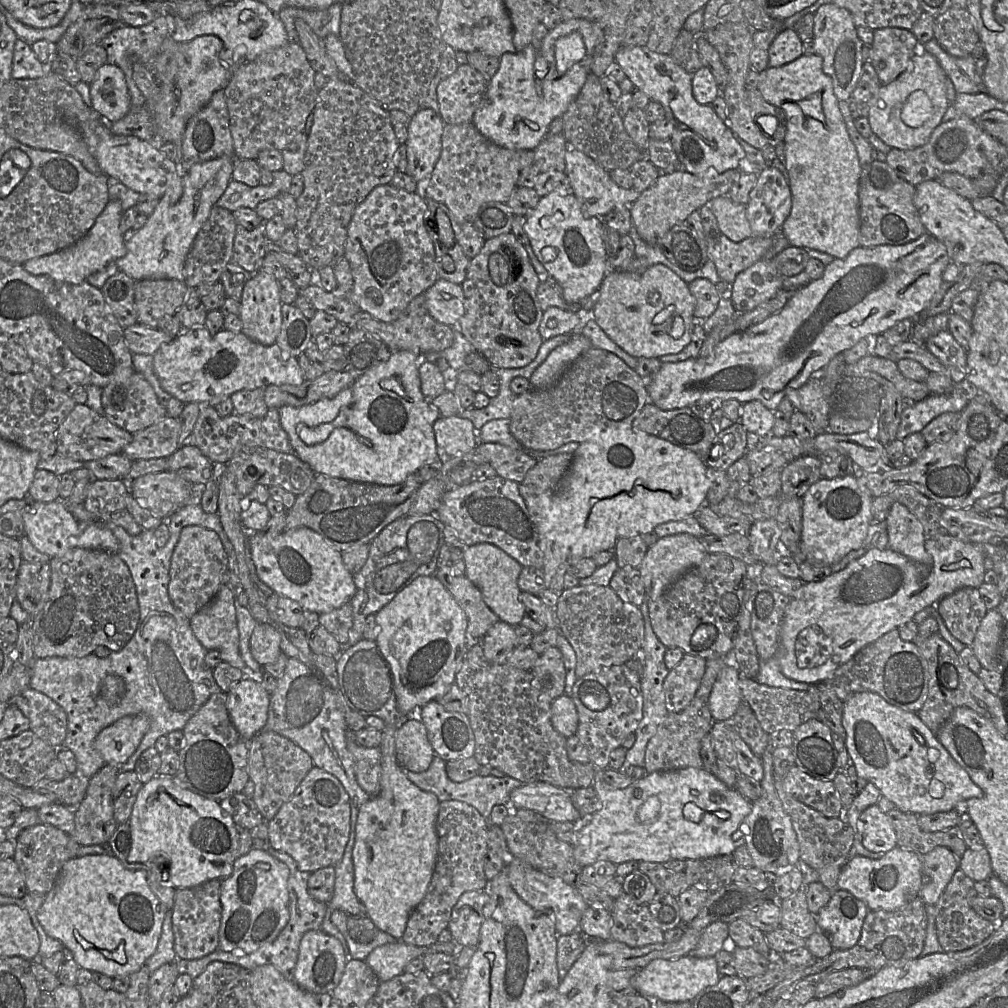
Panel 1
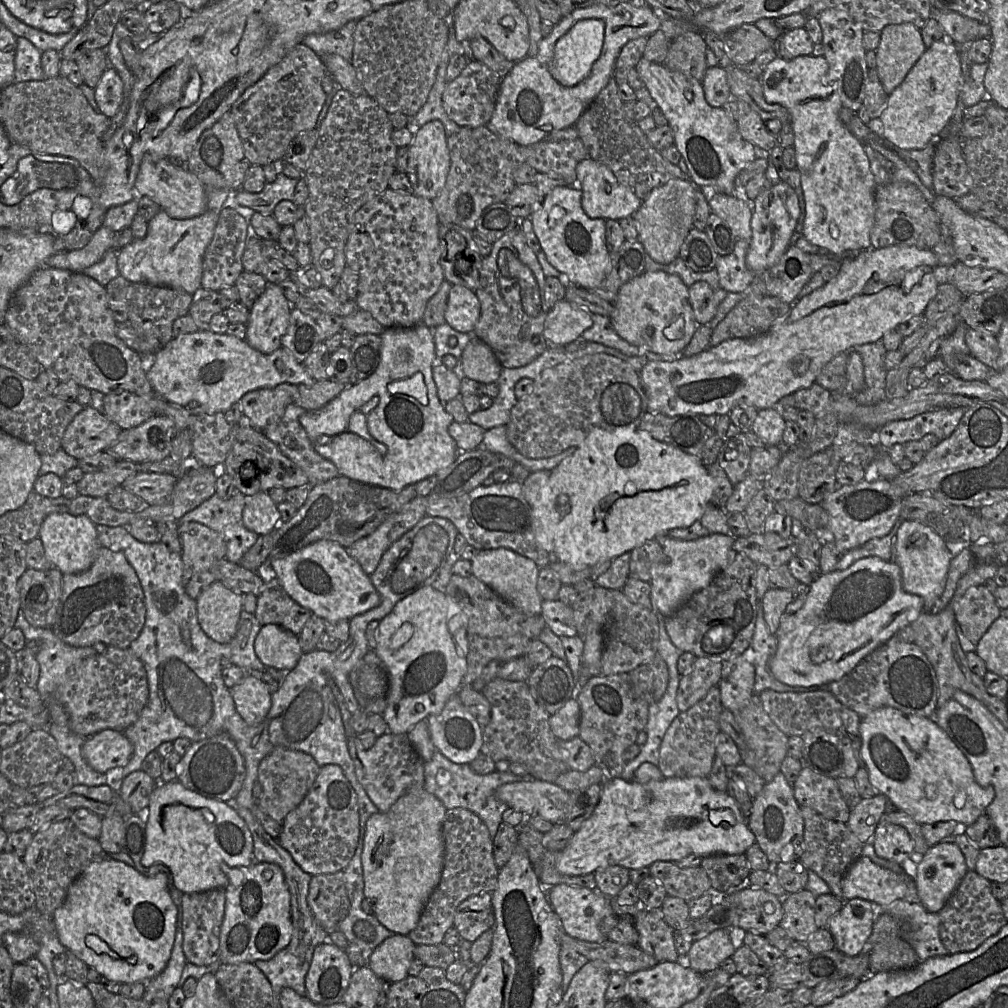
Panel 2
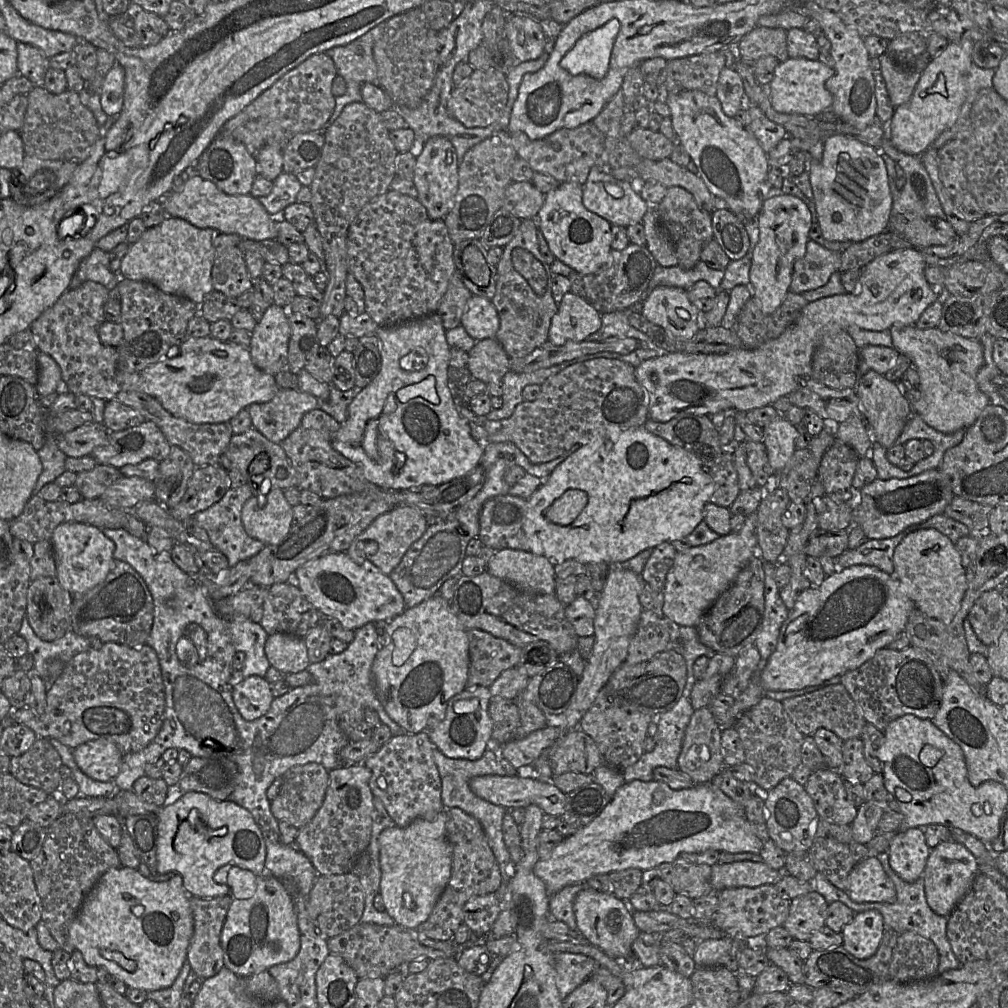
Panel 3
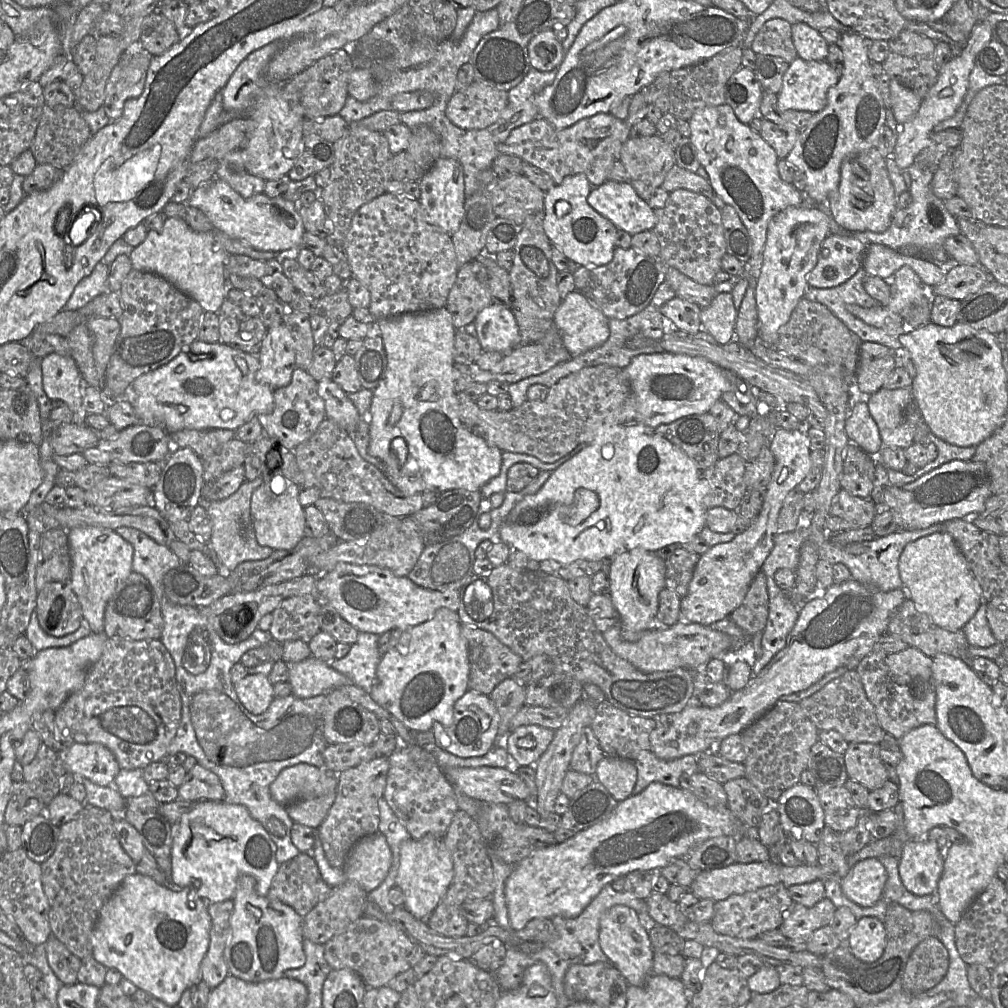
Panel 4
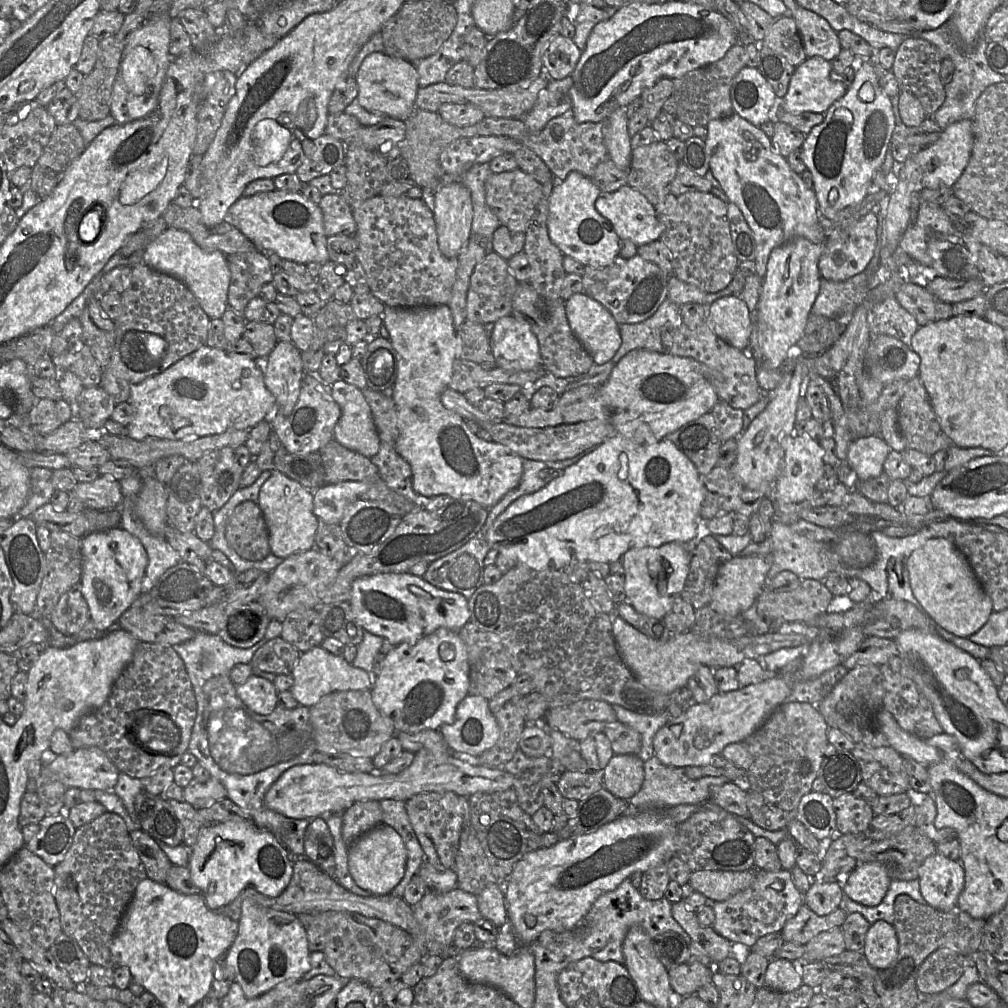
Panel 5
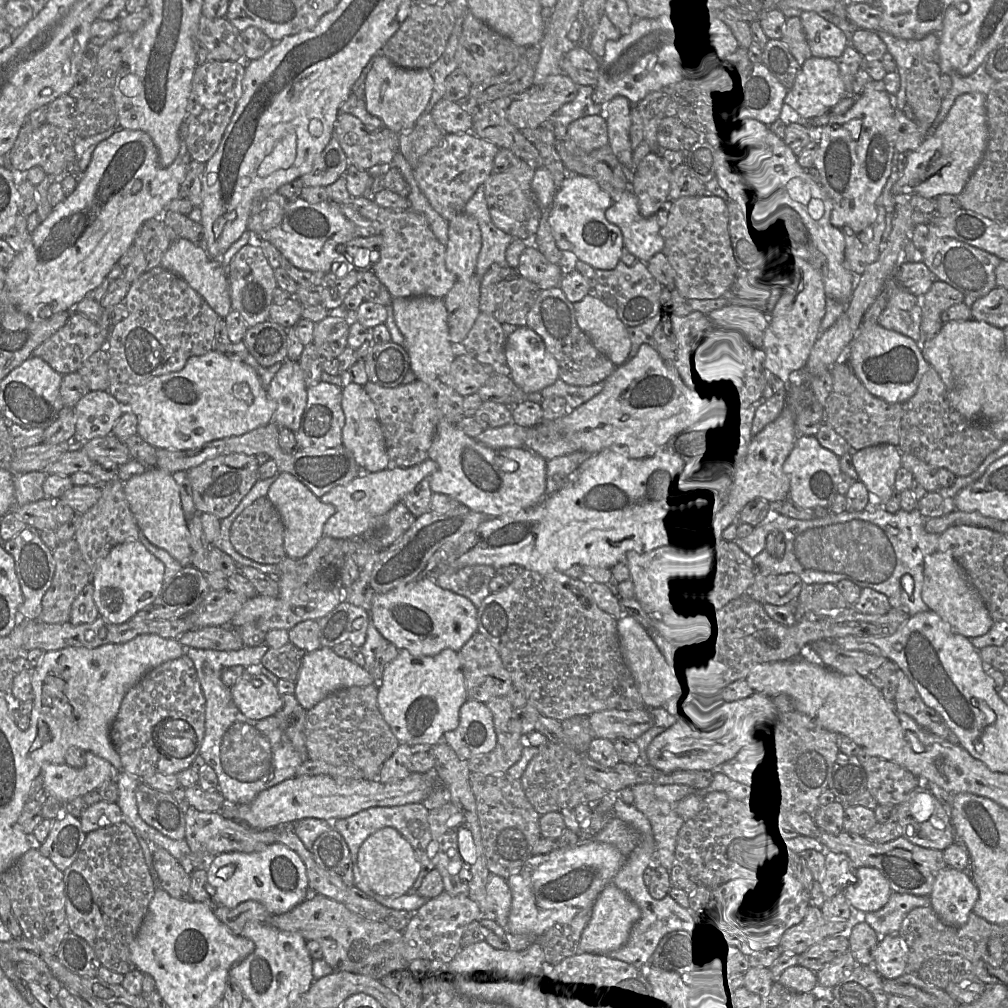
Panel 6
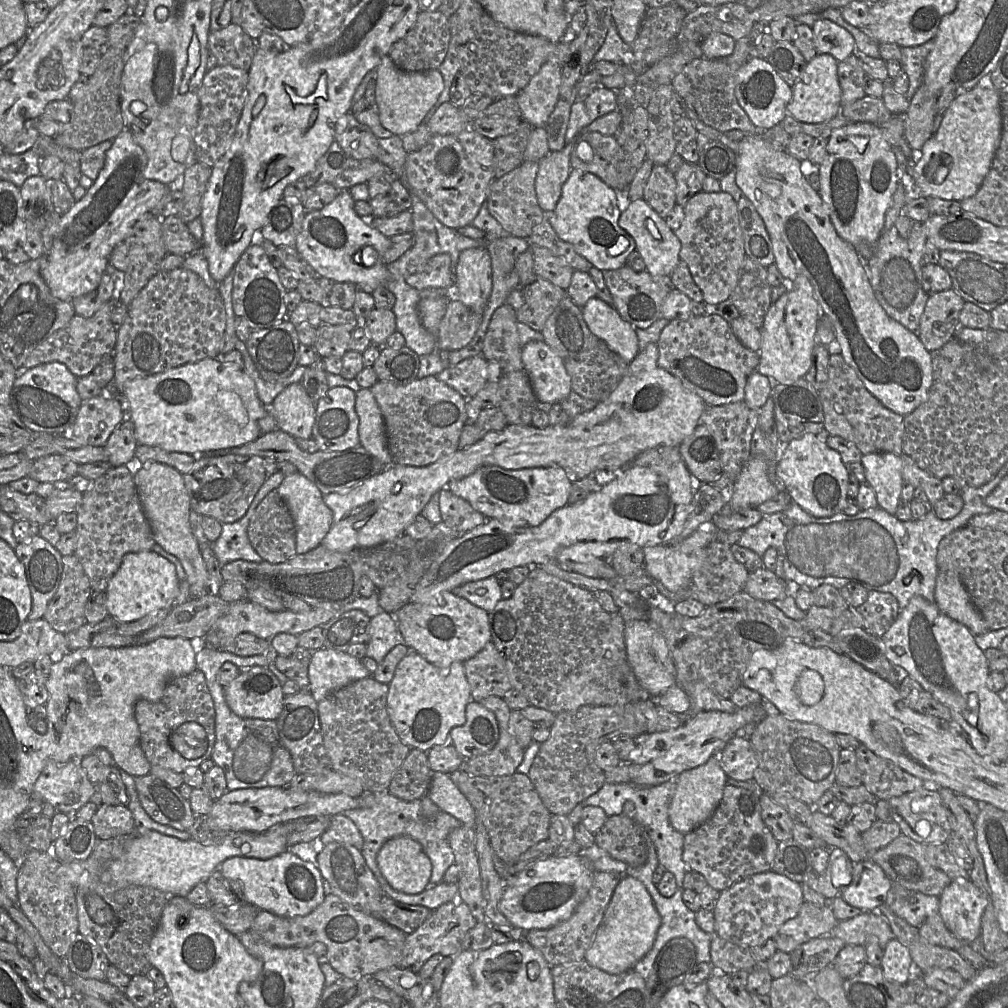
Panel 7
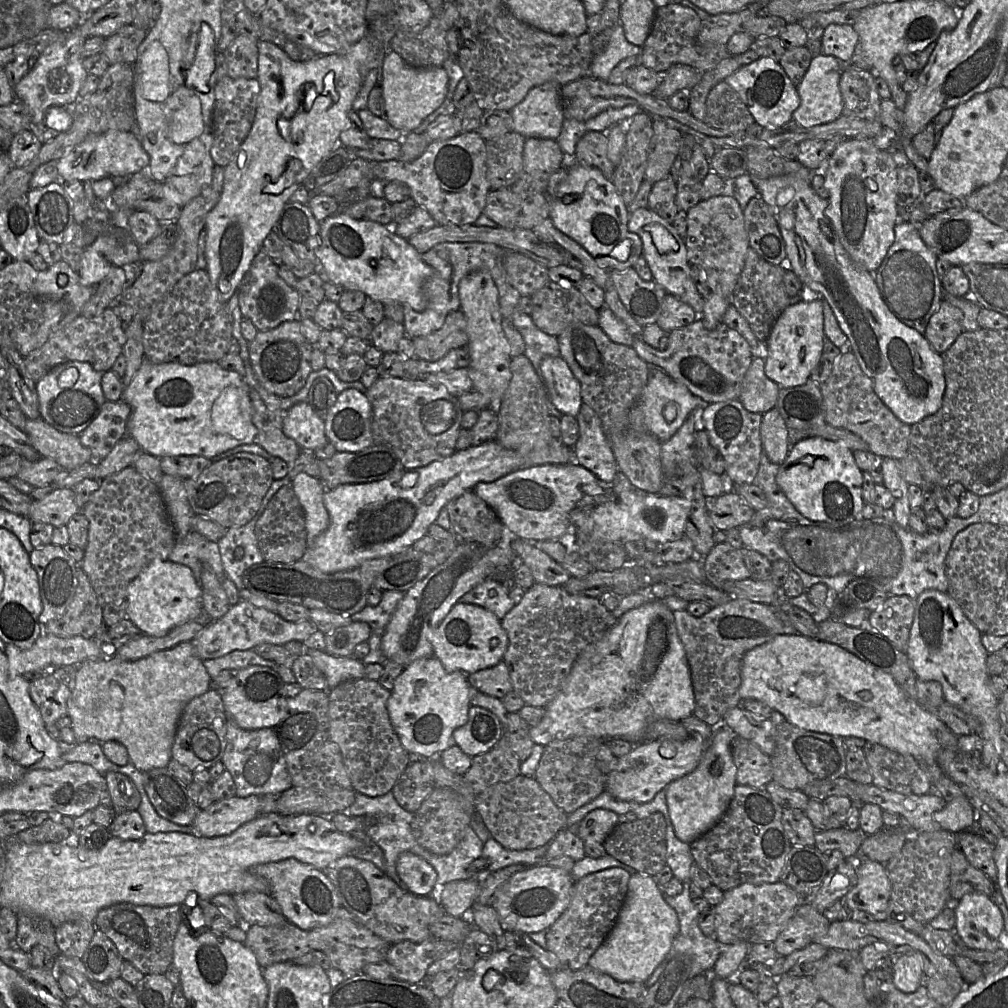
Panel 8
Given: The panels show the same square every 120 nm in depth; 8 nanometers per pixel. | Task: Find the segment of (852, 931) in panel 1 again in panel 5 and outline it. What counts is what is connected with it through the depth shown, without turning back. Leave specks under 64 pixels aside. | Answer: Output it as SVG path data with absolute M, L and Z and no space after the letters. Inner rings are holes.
M878 920L870 924L862 953L877 970L887 968L897 957L898 940L892 924Z

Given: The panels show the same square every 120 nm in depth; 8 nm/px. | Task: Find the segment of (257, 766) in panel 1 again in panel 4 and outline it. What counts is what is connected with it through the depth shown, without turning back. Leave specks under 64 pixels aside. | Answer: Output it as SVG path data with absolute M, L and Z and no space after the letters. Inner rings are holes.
M331 792L310 800L295 801L285 809L294 823L317 829L326 818L335 800L335 794Z

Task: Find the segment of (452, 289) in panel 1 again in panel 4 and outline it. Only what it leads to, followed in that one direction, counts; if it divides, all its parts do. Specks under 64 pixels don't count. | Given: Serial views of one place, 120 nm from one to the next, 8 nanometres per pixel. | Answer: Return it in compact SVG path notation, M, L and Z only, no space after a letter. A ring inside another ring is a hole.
M491 304L473 322L483 351L508 353L521 345L519 327L510 307Z

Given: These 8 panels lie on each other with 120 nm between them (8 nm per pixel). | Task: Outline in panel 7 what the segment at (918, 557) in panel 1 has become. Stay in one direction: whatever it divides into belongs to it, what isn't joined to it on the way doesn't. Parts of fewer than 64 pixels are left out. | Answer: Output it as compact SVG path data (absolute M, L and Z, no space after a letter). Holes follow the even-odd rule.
M939 570L934 602L944 614L965 625L975 636L989 630L965 586L954 572Z

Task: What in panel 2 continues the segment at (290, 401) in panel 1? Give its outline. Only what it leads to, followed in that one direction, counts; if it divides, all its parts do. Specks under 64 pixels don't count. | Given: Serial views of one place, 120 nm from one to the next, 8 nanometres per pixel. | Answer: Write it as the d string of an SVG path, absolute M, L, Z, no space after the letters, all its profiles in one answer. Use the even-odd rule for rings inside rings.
M331 379L316 381L311 386L298 385L298 397L294 404L306 411L320 409L347 386L348 383L336 382Z

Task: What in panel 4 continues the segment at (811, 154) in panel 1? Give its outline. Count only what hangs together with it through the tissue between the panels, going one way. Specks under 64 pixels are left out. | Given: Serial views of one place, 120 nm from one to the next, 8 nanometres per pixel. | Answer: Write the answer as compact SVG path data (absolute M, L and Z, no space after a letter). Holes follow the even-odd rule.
M800 57L789 63L777 95L782 111L797 110L813 114L827 104L829 89L839 77L827 61L804 60ZM877 147L842 163L838 188L829 197L827 204L831 217L847 230L884 232L889 227L896 210L895 192L886 158L880 154Z

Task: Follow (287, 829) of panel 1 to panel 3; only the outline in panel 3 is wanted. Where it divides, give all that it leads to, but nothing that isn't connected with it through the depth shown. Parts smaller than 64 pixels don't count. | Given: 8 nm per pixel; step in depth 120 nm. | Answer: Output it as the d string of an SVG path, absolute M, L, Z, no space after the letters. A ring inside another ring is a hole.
M363 764L341 765L329 771L329 785L322 806L309 823L298 829L295 844L311 862L319 876L341 875L352 871L370 844L374 795L369 787L371 771Z

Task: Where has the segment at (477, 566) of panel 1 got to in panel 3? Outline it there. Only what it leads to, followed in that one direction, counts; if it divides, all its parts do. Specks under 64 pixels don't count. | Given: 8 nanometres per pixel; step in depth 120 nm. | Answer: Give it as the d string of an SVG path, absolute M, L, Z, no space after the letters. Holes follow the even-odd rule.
M495 551L486 563L486 571L526 592L543 595L555 593L555 565L547 557L529 551Z

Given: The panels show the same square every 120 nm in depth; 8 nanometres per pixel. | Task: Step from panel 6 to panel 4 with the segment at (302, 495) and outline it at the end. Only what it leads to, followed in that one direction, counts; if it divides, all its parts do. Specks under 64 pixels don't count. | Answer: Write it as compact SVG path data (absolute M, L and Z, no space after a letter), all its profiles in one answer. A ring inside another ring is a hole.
M275 476L253 492L250 515L259 545L273 550L291 550L306 536L304 507L299 502L301 489L285 477Z

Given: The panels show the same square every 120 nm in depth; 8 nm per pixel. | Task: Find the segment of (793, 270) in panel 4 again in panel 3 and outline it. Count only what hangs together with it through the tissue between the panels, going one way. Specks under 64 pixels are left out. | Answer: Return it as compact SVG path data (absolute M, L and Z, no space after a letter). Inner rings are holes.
M778 193L764 201L755 219L759 229L759 241L751 260L750 288L762 311L772 314L789 292L795 263L805 255L806 245L810 240L812 215L800 198Z

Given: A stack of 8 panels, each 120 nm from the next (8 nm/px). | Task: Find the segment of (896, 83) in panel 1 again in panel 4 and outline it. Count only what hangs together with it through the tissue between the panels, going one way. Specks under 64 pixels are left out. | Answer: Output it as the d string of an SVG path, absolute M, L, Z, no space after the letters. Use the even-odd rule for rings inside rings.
M979 21L960 50L939 71L937 81L921 101L917 114L907 123L900 125L893 158L901 170L915 163L916 157L930 144L934 127L951 118L961 106L969 87L969 77L976 64L979 52L992 40L991 28L985 21Z

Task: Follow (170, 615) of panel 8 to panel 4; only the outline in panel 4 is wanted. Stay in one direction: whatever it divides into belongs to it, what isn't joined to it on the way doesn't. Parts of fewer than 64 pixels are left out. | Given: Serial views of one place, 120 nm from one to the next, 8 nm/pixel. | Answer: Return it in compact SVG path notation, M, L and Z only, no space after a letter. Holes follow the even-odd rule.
M77 527L66 531L71 557L69 582L91 632L101 634L104 632L104 612L108 601L117 587L133 571L133 546L115 530L103 527Z

